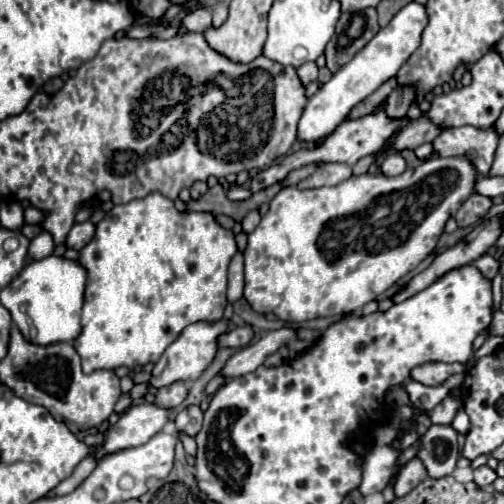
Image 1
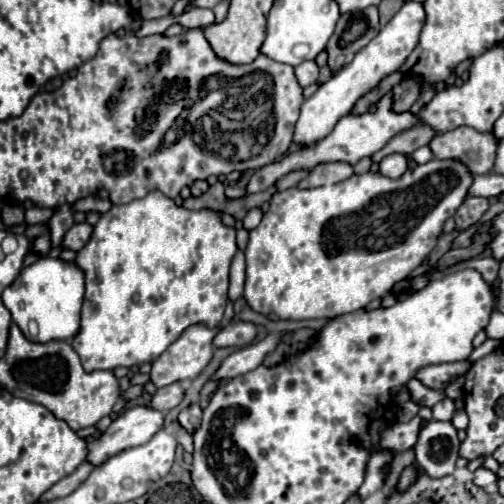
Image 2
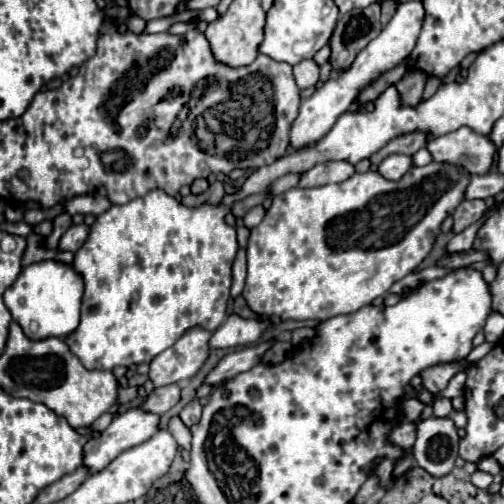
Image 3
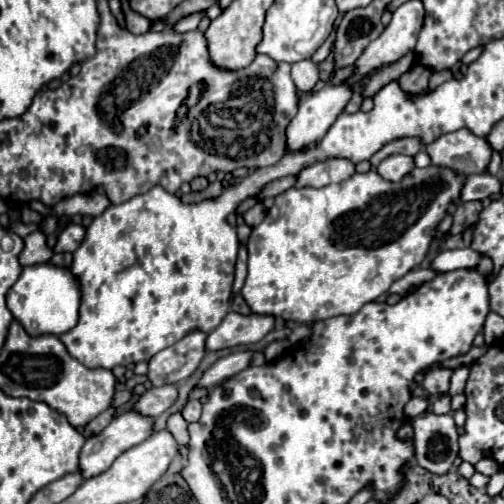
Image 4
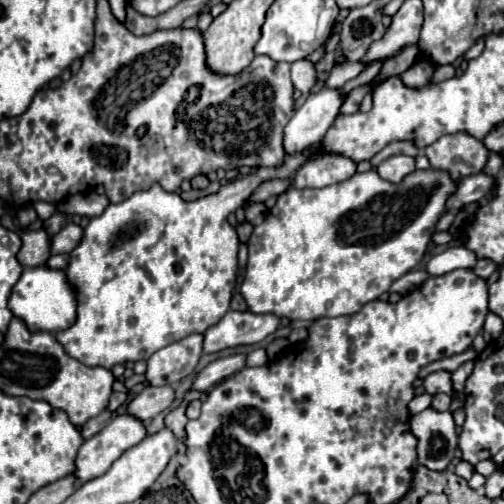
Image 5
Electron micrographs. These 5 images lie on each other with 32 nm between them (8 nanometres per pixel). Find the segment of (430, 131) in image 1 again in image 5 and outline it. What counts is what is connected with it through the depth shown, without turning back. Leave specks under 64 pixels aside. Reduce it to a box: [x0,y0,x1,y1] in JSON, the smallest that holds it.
[370,142,418,168]

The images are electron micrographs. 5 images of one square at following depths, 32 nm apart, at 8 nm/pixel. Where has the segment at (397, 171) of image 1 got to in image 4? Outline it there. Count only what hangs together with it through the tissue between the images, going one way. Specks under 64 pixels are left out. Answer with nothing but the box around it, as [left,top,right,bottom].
[378,154,414,182]

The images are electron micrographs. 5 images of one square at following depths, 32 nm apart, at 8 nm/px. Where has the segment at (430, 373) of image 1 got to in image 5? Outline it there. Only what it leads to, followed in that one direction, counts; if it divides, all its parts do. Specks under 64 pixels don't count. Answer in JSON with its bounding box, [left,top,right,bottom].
[424,372,456,396]

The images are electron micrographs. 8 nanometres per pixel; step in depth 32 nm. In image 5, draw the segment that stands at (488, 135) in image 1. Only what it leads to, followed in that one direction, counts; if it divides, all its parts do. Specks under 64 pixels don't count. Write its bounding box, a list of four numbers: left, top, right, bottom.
[424,132,488,180]

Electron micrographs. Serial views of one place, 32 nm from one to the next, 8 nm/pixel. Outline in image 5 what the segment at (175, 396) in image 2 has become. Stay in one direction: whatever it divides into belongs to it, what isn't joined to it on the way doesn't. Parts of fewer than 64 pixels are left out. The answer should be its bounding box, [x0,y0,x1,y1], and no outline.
[126,386,174,422]

